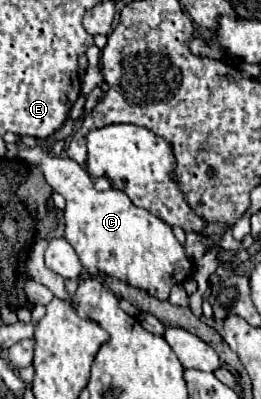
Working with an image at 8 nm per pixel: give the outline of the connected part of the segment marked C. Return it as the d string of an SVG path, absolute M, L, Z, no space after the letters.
M44 147L18 149L16 157L38 165L42 169L46 181L50 183L50 187L66 199L66 209L64 209L66 241L74 247L74 251L78 253L84 269L90 275L94 275L94 277L98 277L98 275L112 275L112 277L116 277L120 281L126 281L132 287L148 291L152 297L156 297L160 301L168 299L172 285L184 283L192 275L194 265L188 259L188 255L184 251L184 245L174 237L172 229L162 219L158 219L156 215L148 213L146 209L136 207L128 199L128 195L124 191L116 191L116 189L98 191L94 187L92 177L86 173L86 169L82 169L78 163L72 163L68 157L52 157Z

